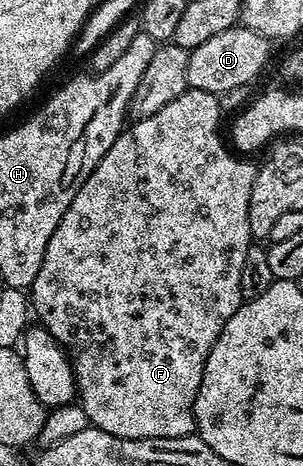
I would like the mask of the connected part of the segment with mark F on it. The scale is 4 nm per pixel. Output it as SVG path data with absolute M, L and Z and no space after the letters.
M187 87L182 94L178 94L178 98L174 98L174 102L166 102L162 110L146 118L133 119L118 134L114 146L106 150L98 166L94 166L90 178L86 178L78 194L74 194L74 202L70 202L66 214L62 214L58 230L50 234L42 266L38 269L38 278L34 278L30 289L30 308L35 319L36 316L40 319L37 320L39 327L56 339L56 343L64 349L68 361L72 363L78 403L86 414L89 425L98 430L106 430L106 434L114 434L118 438L153 440L193 435L196 427L194 402L198 398L198 386L202 386L202 370L206 366L206 358L214 342L218 342L222 326L226 326L226 322L242 303L242 262L246 262L246 250L254 244L250 234L250 190L254 186L257 165L248 161L251 159L234 154L225 137L220 137L222 111L217 97L217 93Z

